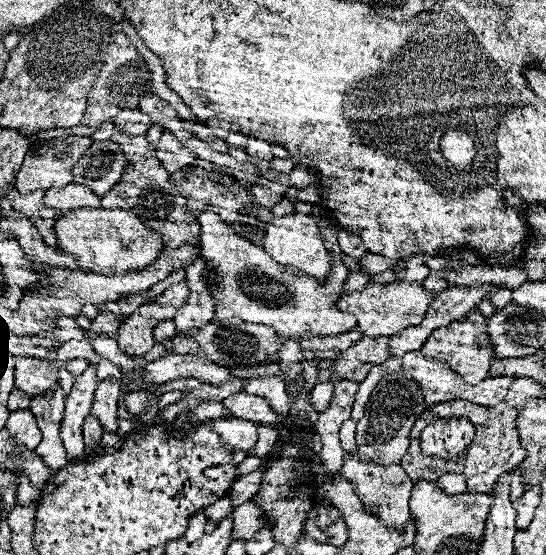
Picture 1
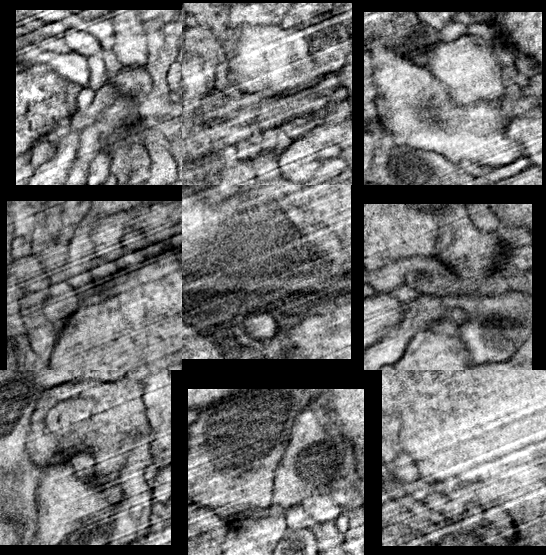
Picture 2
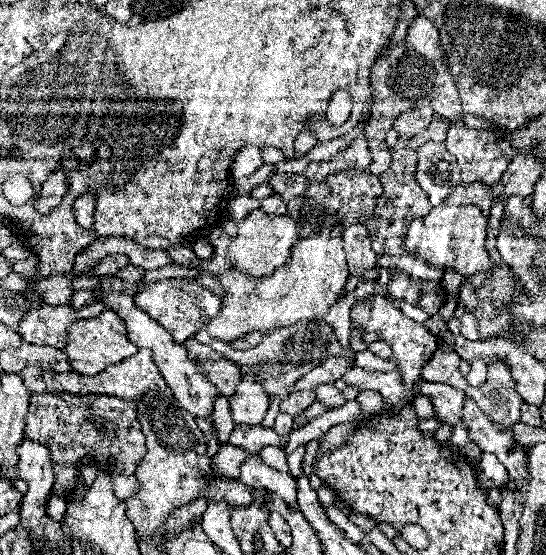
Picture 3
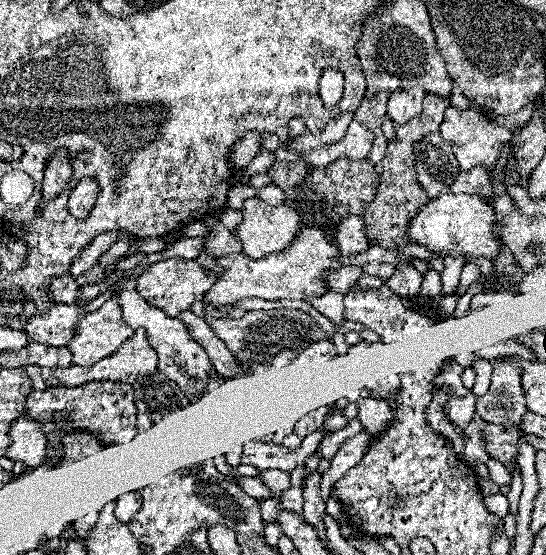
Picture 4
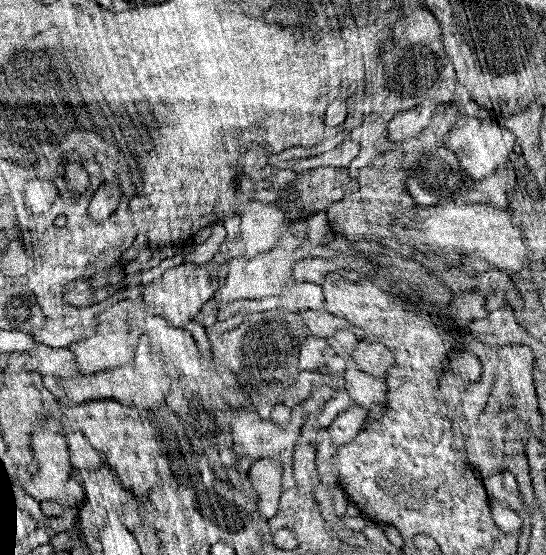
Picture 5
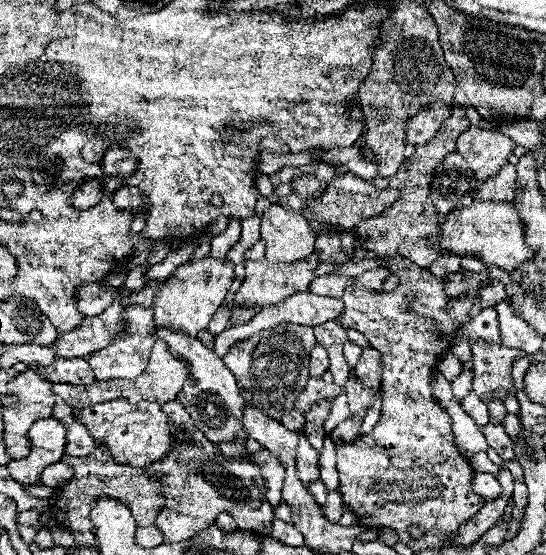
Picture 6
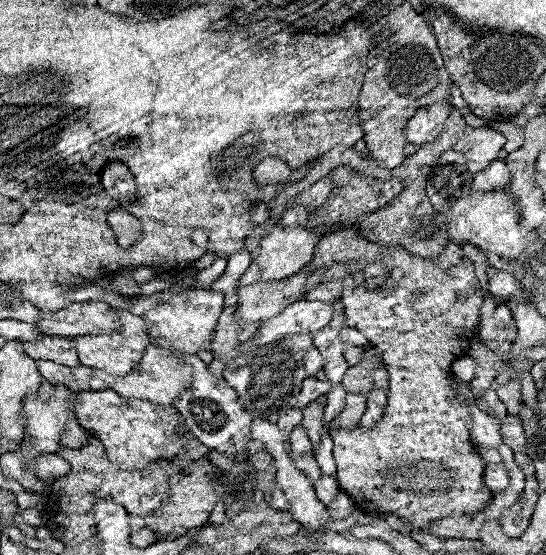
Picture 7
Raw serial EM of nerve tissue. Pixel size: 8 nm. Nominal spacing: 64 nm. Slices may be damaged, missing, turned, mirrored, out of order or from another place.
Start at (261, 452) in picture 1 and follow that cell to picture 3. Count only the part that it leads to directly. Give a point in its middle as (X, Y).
(284, 426)

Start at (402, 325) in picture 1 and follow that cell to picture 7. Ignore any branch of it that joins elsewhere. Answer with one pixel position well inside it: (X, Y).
(184, 325)

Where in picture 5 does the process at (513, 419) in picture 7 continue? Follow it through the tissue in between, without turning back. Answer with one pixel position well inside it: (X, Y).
(519, 467)

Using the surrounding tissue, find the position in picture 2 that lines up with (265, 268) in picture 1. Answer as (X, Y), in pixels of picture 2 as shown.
(435, 92)

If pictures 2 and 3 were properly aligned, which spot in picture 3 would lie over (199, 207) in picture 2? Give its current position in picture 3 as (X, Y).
(150, 34)

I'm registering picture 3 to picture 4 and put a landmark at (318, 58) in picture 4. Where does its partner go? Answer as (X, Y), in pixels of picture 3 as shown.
(328, 82)

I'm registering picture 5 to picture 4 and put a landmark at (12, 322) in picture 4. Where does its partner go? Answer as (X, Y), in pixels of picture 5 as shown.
(15, 323)

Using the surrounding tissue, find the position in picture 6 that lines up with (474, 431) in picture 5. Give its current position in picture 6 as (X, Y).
(457, 419)

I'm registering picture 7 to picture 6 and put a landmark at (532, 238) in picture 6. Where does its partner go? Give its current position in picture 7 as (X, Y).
(525, 228)

